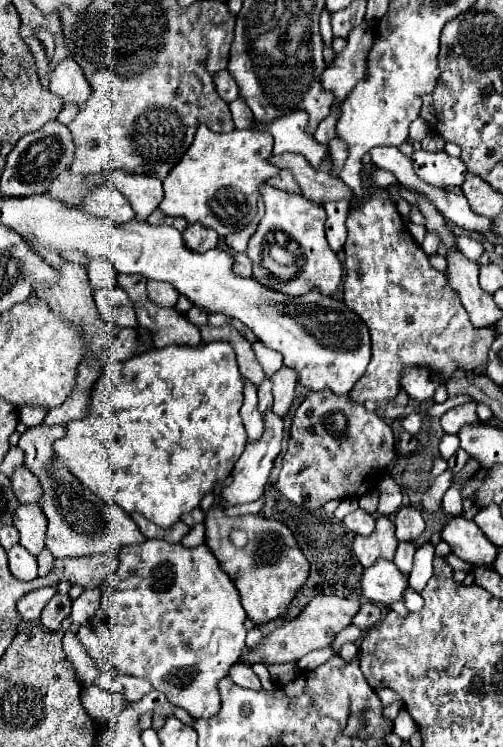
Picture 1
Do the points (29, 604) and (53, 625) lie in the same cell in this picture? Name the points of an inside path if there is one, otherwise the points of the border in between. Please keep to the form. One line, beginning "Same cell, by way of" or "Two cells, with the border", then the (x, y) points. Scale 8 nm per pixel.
Two cells, with the border (38, 623), (42, 609), (57, 592)

